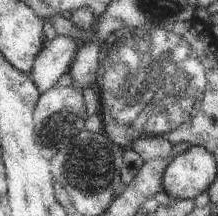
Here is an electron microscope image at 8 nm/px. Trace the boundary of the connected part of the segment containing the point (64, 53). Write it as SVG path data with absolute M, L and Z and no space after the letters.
M59 34L41 48L29 72L29 77L41 93L55 85L61 74L68 72L78 45L75 39Z

